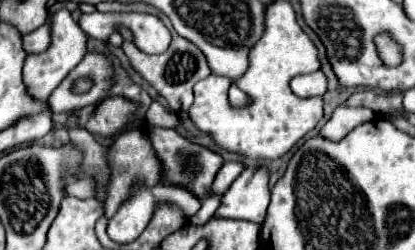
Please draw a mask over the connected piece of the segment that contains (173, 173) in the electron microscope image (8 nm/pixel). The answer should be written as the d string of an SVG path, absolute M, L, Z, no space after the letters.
M149 128L149 140L157 152L157 156L161 158L163 166L165 166L165 180L167 184L181 184L187 190L191 190L197 198L203 198L203 194L209 190L217 170L221 168L221 156L199 146L193 144L189 140L185 140L181 134L177 134L177 130L167 130L167 128Z

